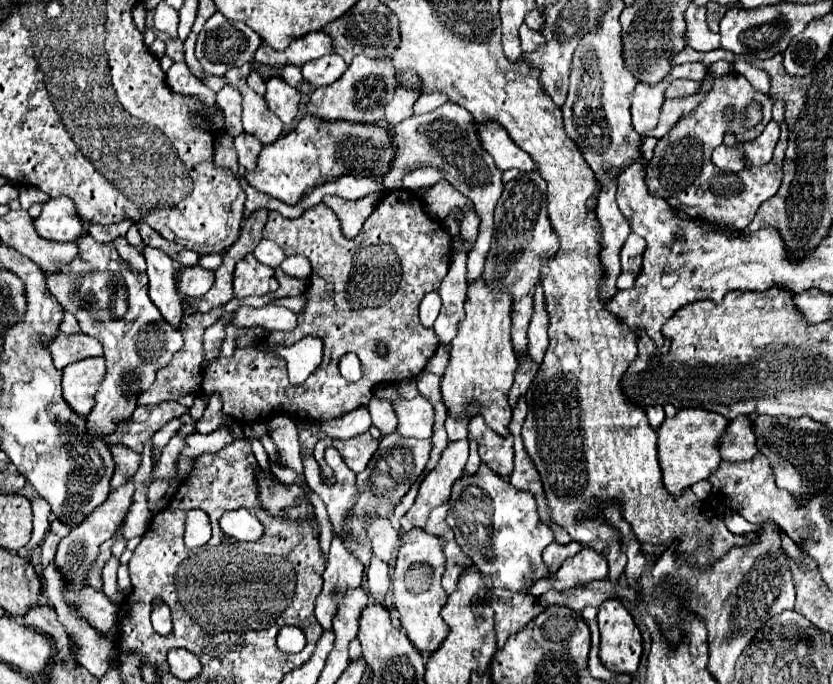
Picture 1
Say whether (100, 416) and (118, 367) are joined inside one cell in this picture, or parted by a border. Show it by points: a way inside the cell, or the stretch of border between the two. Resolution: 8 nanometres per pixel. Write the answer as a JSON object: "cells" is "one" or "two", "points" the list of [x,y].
{"cells":"one","points":[[106,411]]}

